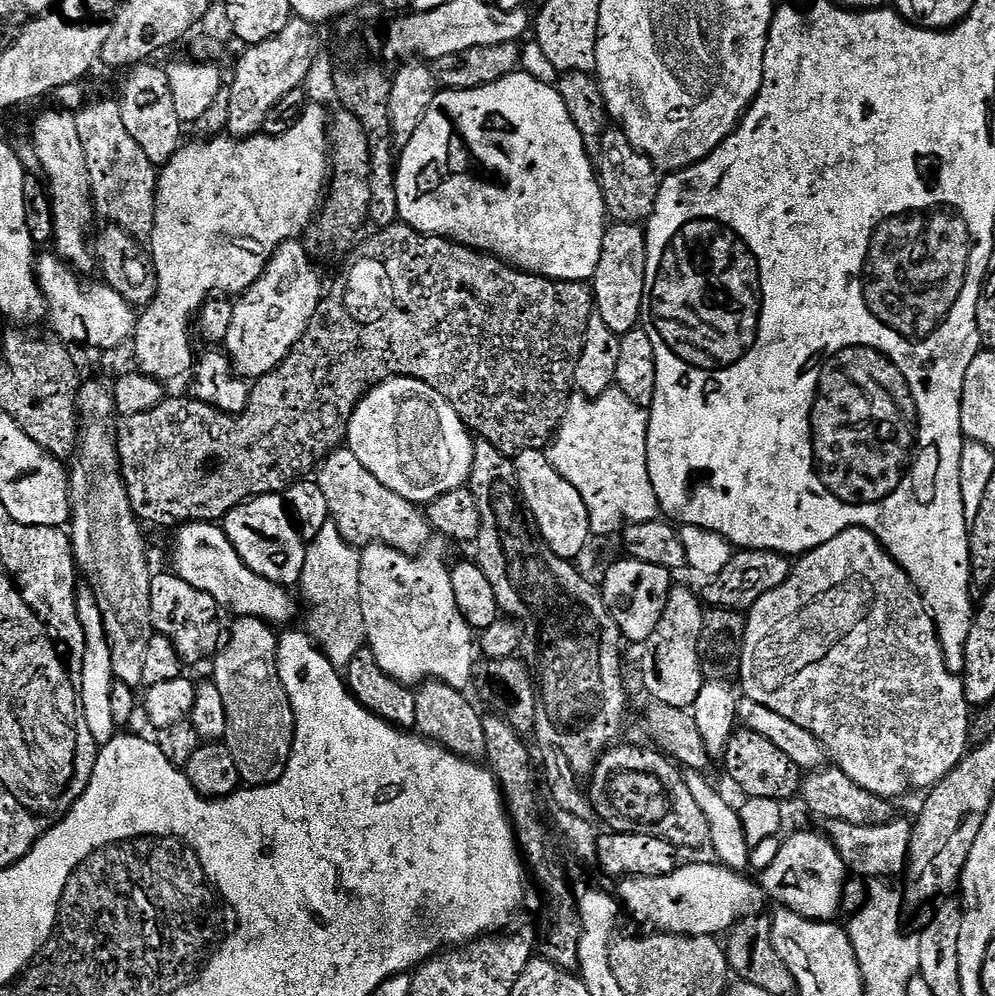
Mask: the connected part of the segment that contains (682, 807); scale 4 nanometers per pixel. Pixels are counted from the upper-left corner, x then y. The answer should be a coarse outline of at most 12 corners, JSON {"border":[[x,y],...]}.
{"border":[[617,743],[587,790],[612,832],[680,850],[708,840],[706,814],[655,747]]}

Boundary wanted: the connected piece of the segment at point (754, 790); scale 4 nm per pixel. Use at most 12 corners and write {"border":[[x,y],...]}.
{"border":[[743,726],[725,747],[728,776],[754,799],[784,802],[802,769]]}

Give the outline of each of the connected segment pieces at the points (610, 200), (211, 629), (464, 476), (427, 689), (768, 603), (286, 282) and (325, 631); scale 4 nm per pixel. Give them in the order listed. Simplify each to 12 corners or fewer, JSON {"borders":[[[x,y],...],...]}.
{"borders":[[[609,126],[598,175],[615,223],[652,217],[661,173]],[[153,575],[153,626],[185,665],[221,647],[215,598]],[[426,382],[364,395],[346,446],[417,506],[465,487],[473,433]],[[415,689],[415,731],[464,760],[485,759],[484,716],[461,689]],[[864,528],[746,613],[743,695],[895,801],[967,756],[920,591]],[[282,245],[235,301],[226,349],[265,376],[326,295],[317,261]],[[328,523],[298,590],[317,648],[347,670],[366,646],[361,553]]]}

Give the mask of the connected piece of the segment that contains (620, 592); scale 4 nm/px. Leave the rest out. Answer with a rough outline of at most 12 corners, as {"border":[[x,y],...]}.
{"border":[[623,558],[604,604],[625,641],[643,642],[666,610],[673,573]]}

